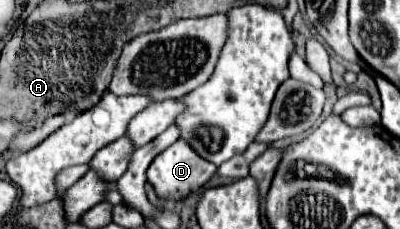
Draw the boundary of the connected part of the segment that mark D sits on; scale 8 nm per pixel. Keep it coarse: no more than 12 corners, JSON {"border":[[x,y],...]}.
{"border":[[183,139],[159,153],[147,181],[163,199],[185,199],[217,167]]}

